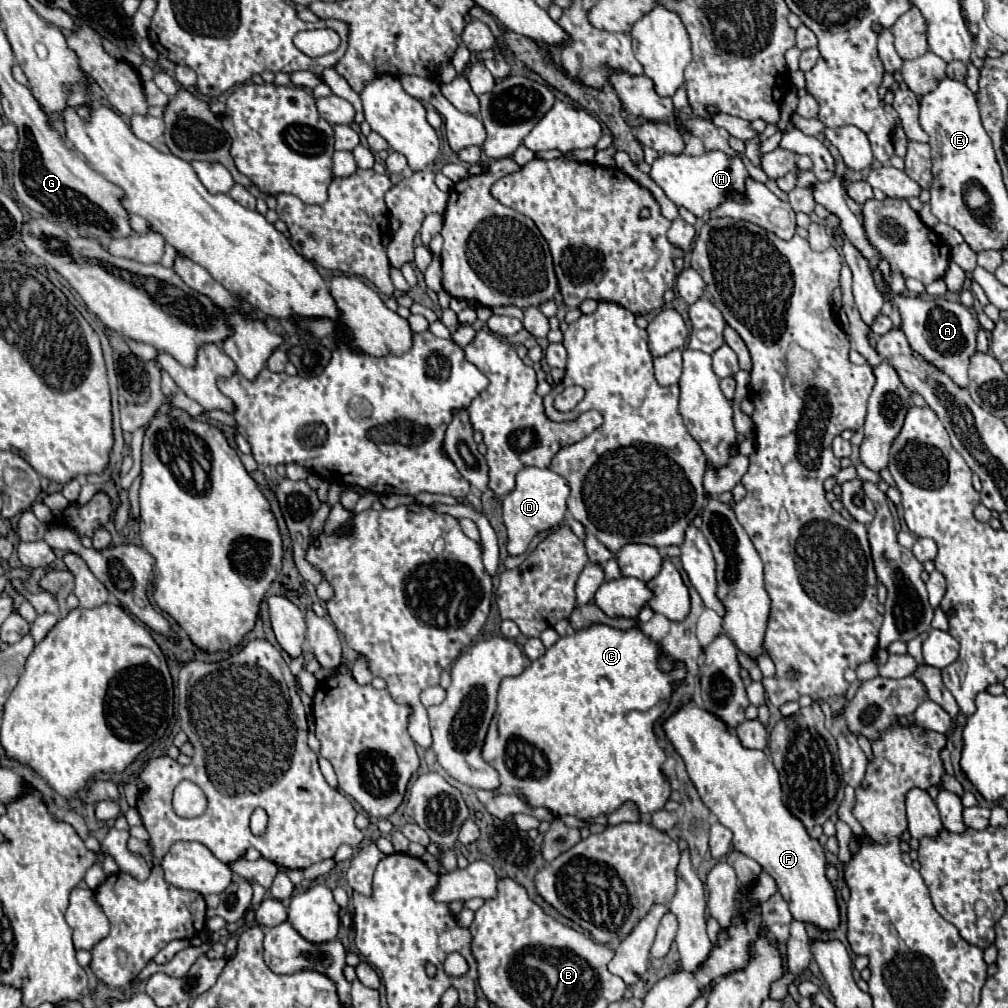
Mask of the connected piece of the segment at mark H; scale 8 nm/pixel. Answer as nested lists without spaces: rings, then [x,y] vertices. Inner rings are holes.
[[[707,151],[705,154],[693,157],[687,154],[661,154],[651,168],[651,180],[657,182],[669,200],[677,206],[687,208],[697,218],[709,216],[711,210],[721,206],[725,200],[745,202],[745,180],[749,178],[743,162],[732,158],[721,151]],[[693,178],[697,178],[693,182]]]

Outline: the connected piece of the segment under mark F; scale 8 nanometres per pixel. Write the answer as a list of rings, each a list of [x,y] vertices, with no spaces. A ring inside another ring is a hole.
[[[693,700],[663,722],[663,732],[683,758],[703,804],[733,832],[733,848],[759,862],[777,882],[777,890],[787,900],[793,920],[813,924],[819,930],[837,930],[841,914],[835,888],[825,876],[825,850],[785,806],[779,774],[771,758],[763,750],[745,748],[719,716],[699,708]]]

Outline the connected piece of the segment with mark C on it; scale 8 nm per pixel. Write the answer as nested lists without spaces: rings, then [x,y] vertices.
[[[593,624],[585,630],[577,630],[571,636],[563,636],[559,638],[557,644],[553,644],[541,658],[533,660],[519,676],[513,678],[505,678],[499,686],[499,696],[497,696],[497,712],[493,718],[493,724],[489,726],[481,756],[487,764],[491,764],[497,772],[499,772],[499,788],[493,790],[495,794],[513,794],[513,796],[525,796],[525,800],[531,806],[543,806],[547,810],[551,810],[553,816],[577,816],[581,820],[587,818],[597,818],[601,814],[609,816],[615,810],[619,810],[625,802],[633,802],[641,814],[651,814],[655,810],[661,810],[671,794],[669,788],[669,780],[661,774],[661,764],[665,762],[665,752],[657,746],[657,738],[653,732],[653,724],[657,722],[657,718],[665,712],[671,692],[675,688],[675,680],[681,680],[685,676],[685,666],[683,664],[675,664],[671,674],[665,674],[661,670],[657,670],[657,658],[659,658],[659,646],[655,642],[651,642],[647,636],[643,636],[643,632],[639,628],[633,630],[615,630],[609,628],[605,624]]]

